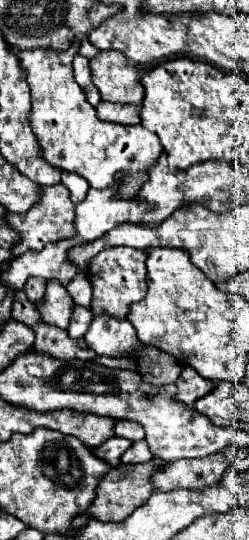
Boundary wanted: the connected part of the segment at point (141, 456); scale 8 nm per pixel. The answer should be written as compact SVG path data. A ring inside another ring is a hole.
M135 441L127 451L125 455L121 457L121 463L143 463L143 461L151 461L153 459L153 453L149 451L149 445L147 441Z

